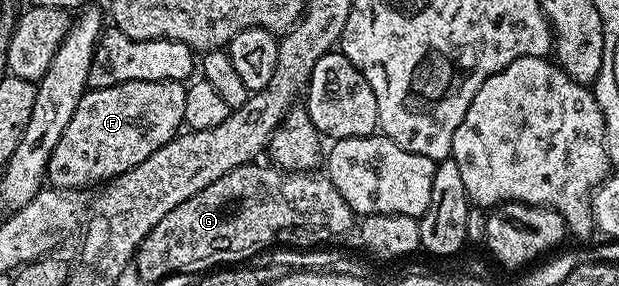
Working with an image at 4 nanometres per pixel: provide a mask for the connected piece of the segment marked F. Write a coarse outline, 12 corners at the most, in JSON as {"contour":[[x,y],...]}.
{"contour":[[186,86],[87,90],[46,182],[98,188],[184,126]]}

